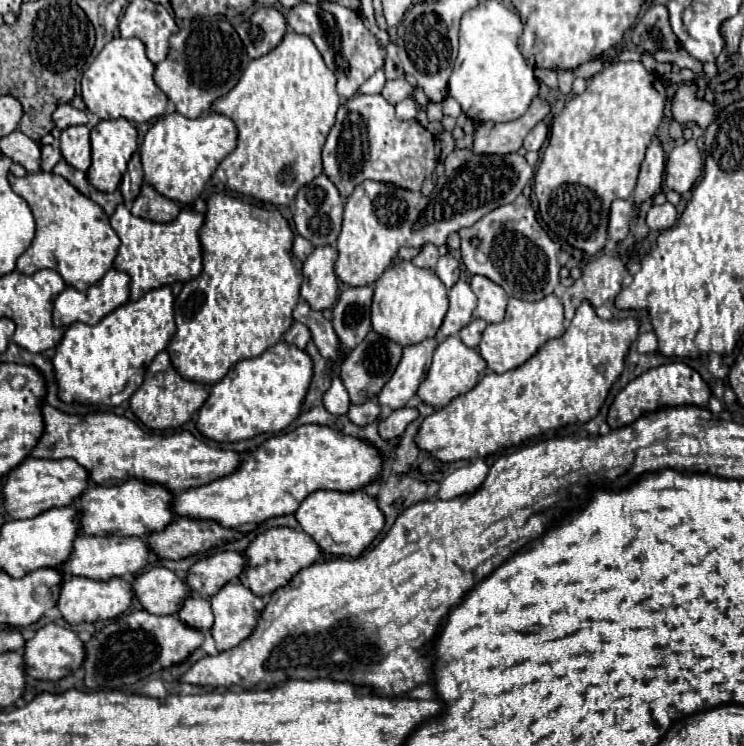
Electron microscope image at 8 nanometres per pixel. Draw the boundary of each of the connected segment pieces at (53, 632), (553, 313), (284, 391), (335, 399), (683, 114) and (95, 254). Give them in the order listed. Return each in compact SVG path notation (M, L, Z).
M47 624L35 632L31 640L27 640L25 650L23 650L23 660L25 660L25 672L33 678L39 680L61 680L73 670L81 666L85 658L83 642L77 638L77 634L69 628L57 626L57 624Z
M555 294L545 296L543 300L537 302L525 302L525 300L515 300L511 298L507 304L505 320L501 324L489 324L483 332L483 340L479 344L479 354L487 362L487 368L495 374L503 374L507 370L515 370L521 364L525 364L531 356L539 352L539 348L553 340L559 338L565 332L563 326L563 304Z
M279 342L257 358L237 362L225 374L225 378L219 380L211 388L209 398L205 400L205 404L199 410L197 430L215 442L237 442L237 440L253 438L257 434L279 434L299 416L301 406L303 406L303 398L305 398L309 382L311 382L311 376L313 376L311 358L303 350L299 350L297 346Z
M335 372L333 380L331 380L331 388L325 392L323 396L323 404L327 408L329 414L335 414L335 416L343 416L347 414L351 402L349 402L349 394L347 394L347 388L343 386L339 374Z
M695 84L693 86L681 86L675 94L673 118L679 124L697 122L701 128L707 128L715 118L715 108L713 108L713 104L707 104L705 100L695 98Z
M53 172L27 174L23 178L9 176L11 188L27 200L35 222L37 232L33 244L19 256L17 270L23 274L33 274L41 268L57 270L67 286L77 290L87 290L113 266L113 260L119 250L119 236L109 224L109 216L87 196L79 194L63 176Z

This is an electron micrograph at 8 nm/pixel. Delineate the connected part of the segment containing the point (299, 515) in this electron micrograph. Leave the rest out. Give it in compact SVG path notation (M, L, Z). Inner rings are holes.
M317 490L301 502L301 506L295 512L295 518L299 526L317 542L317 546L325 554L347 558L357 558L381 532L385 524L383 512L377 508L375 498L369 496L365 490L355 492Z

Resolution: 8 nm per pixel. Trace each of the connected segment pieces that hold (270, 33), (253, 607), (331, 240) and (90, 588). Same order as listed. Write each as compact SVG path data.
M273 6L257 10L249 20L239 26L239 36L249 58L261 58L263 54L269 54L271 50L275 50L285 34L287 22L283 14Z
M241 582L225 584L213 598L211 610L215 616L211 636L219 652L235 648L241 640L245 640L263 610L263 602Z
M317 176L313 182L309 182L297 192L295 206L293 206L293 222L297 234L307 238L313 244L313 248L329 246L337 242L341 222L343 222L343 200L327 176Z
M69 576L61 584L61 594L57 600L57 608L67 624L77 626L81 622L97 622L97 620L109 620L119 614L123 614L133 600L131 584L121 578L111 578L107 582L97 582L81 576Z

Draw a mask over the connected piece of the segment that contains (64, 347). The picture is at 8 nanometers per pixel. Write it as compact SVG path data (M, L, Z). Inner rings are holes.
M171 286L149 290L137 302L127 302L115 312L107 314L95 326L83 322L71 324L57 344L53 358L61 402L109 408L127 402L143 384L143 374L147 368L145 362L151 362L161 350L167 348L173 332L175 318Z

